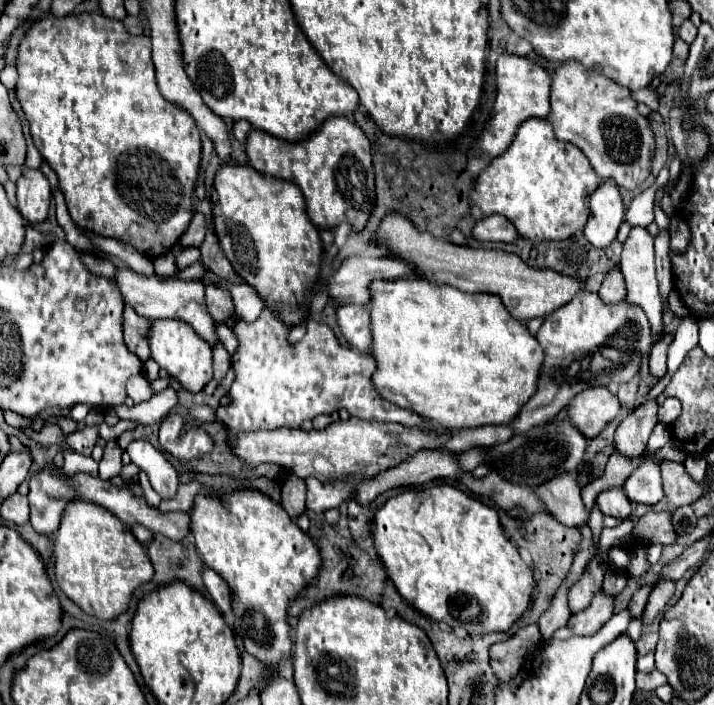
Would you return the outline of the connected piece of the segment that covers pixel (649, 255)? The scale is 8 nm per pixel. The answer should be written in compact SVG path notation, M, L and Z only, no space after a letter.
M634 227L624 241L622 247L622 259L620 269L624 273L626 285L628 285L628 299L630 303L638 303L642 309L648 309L648 319L652 325L654 335L664 333L664 321L662 321L662 297L656 281L656 265L654 265L654 235L646 227Z

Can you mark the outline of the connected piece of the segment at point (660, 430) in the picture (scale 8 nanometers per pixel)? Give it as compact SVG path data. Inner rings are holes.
M656 423L656 427L654 427L652 435L650 435L650 441L648 441L646 449L648 449L648 451L656 451L656 449L664 447L670 439L672 439L672 433L670 433L668 425L666 425L666 423Z

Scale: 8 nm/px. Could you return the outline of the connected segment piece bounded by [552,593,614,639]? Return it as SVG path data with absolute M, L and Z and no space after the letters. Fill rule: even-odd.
M598 593L594 597L592 605L586 611L572 615L568 625L558 629L552 635L552 639L572 639L572 637L580 637L580 635L582 637L594 635L612 617L612 609L614 609L612 599L608 599L602 593Z

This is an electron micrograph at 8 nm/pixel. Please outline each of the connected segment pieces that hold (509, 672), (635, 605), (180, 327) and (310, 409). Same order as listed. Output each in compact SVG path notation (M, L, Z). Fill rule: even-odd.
M530 625L522 627L508 641L494 643L490 647L490 665L494 675L502 683L512 681L518 675L522 661L526 659L526 655L530 655L530 651L534 651L538 641L540 641L540 629L538 625Z
M646 585L646 587L642 587L638 593L634 593L632 603L630 603L630 607L628 607L630 611L634 611L634 617L642 619L642 611L644 611L644 605L646 605L648 595L650 595L650 587L648 587L648 585Z
M178 319L152 321L148 345L152 351L150 357L160 365L160 369L166 369L166 373L178 379L190 393L202 391L204 385L212 379L212 349L200 335L196 335L196 331L192 331L188 323Z
M266 307L254 323L238 319L232 331L238 339L238 349L232 355L236 379L228 393L231 402L218 408L217 413L234 437L246 431L274 431L282 427L300 429L306 419L330 415L342 407L354 417L368 421L396 421L410 427L426 427L420 415L378 395L370 383L370 375L376 367L374 359L368 353L340 345L334 331L324 323L310 321L306 337L300 343L290 343L288 335L292 325L284 323L276 311Z

